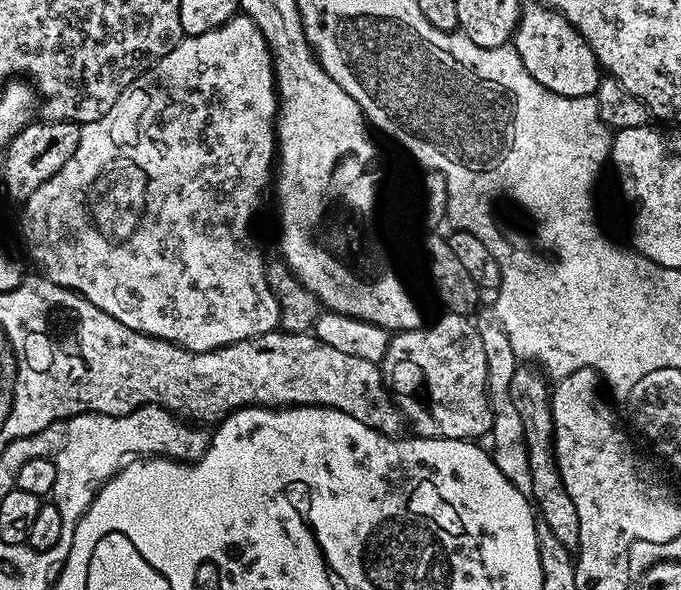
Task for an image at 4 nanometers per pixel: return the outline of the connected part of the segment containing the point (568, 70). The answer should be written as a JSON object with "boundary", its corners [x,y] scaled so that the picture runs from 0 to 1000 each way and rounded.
{"boundary":[[[797,3],[771,5],[755,56],[755,80],[767,112],[802,153],[827,163],[868,163],[881,144],[884,117],[875,92],[830,27]]]}

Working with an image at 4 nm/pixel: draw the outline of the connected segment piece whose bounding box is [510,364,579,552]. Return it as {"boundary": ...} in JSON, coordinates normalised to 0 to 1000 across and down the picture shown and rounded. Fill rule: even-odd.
{"boundary":[[[762,619],[752,637],[749,671],[752,683],[764,703],[768,736],[772,749],[778,803],[781,803],[781,847],[793,881],[808,895],[819,917],[836,934],[849,927],[849,875],[837,841],[831,836],[824,814],[822,793],[816,783],[815,725],[806,653],[794,629],[778,625],[777,619]],[[802,646],[802,647],[800,647]]]}

